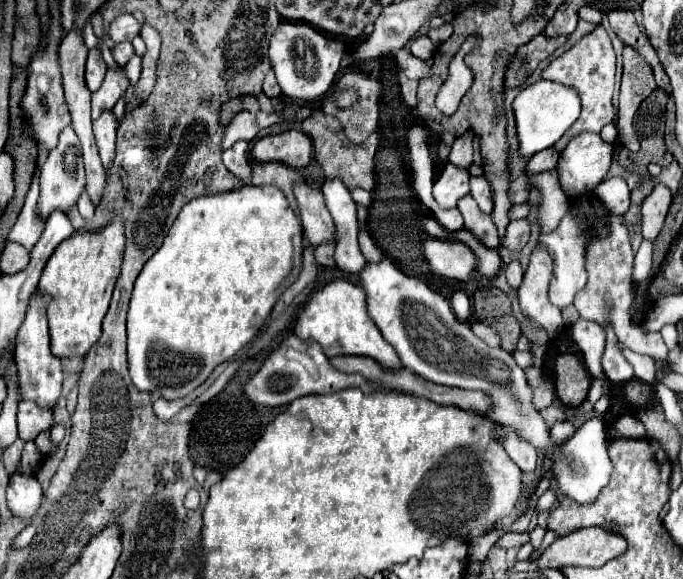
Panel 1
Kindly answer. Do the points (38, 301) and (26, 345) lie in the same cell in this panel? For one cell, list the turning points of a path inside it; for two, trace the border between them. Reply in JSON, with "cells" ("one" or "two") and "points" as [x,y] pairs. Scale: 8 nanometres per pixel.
{"cells":"one","points":[[32,323]]}

